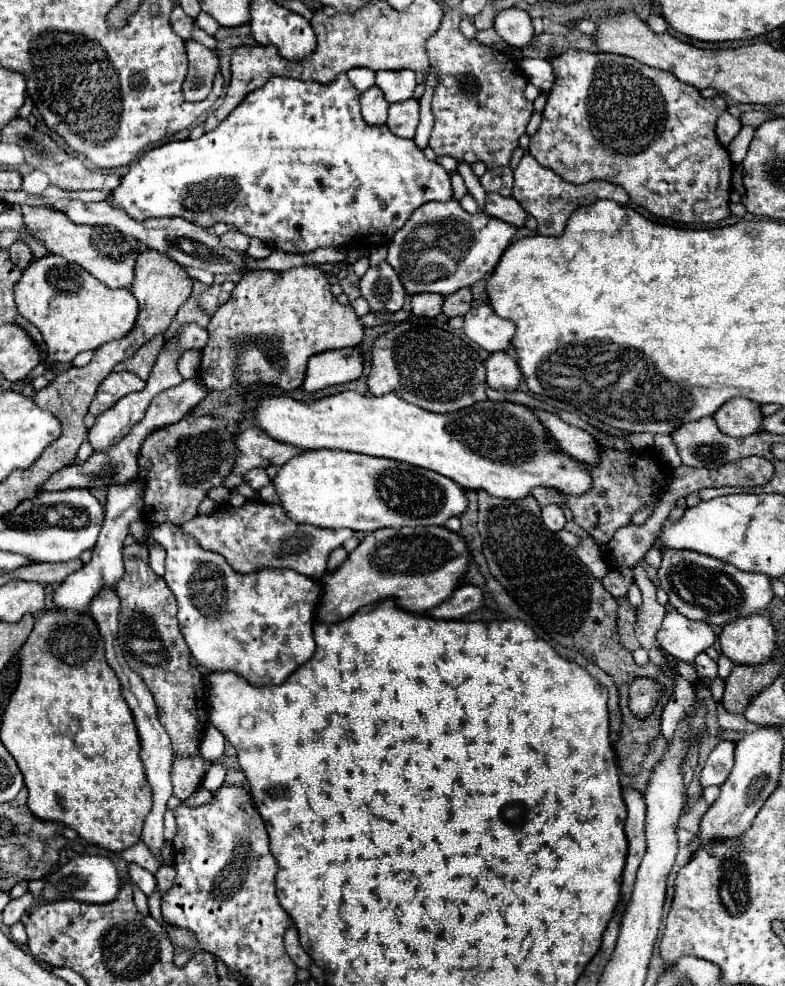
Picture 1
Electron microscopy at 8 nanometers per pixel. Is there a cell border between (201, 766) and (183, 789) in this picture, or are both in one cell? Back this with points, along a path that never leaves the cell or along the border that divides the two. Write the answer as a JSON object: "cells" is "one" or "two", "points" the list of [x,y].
{"cells":"one","points":[[192,776]]}

